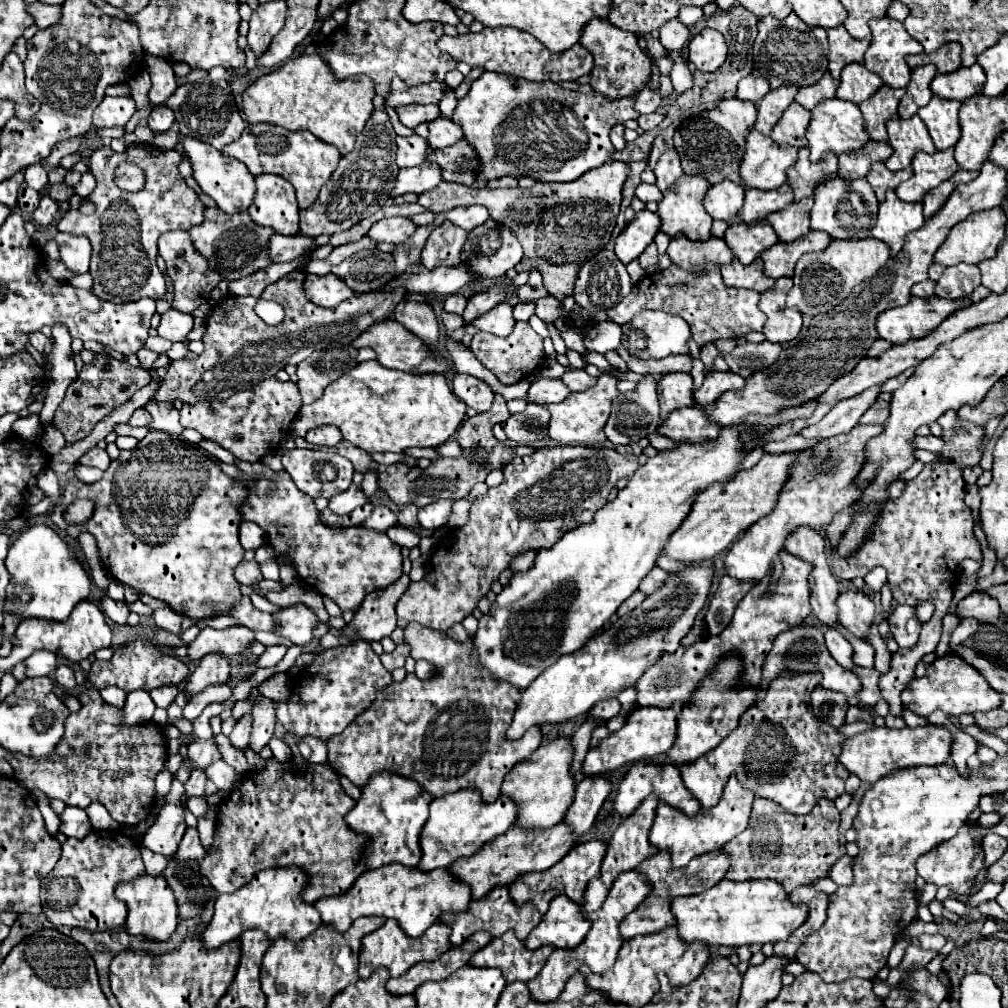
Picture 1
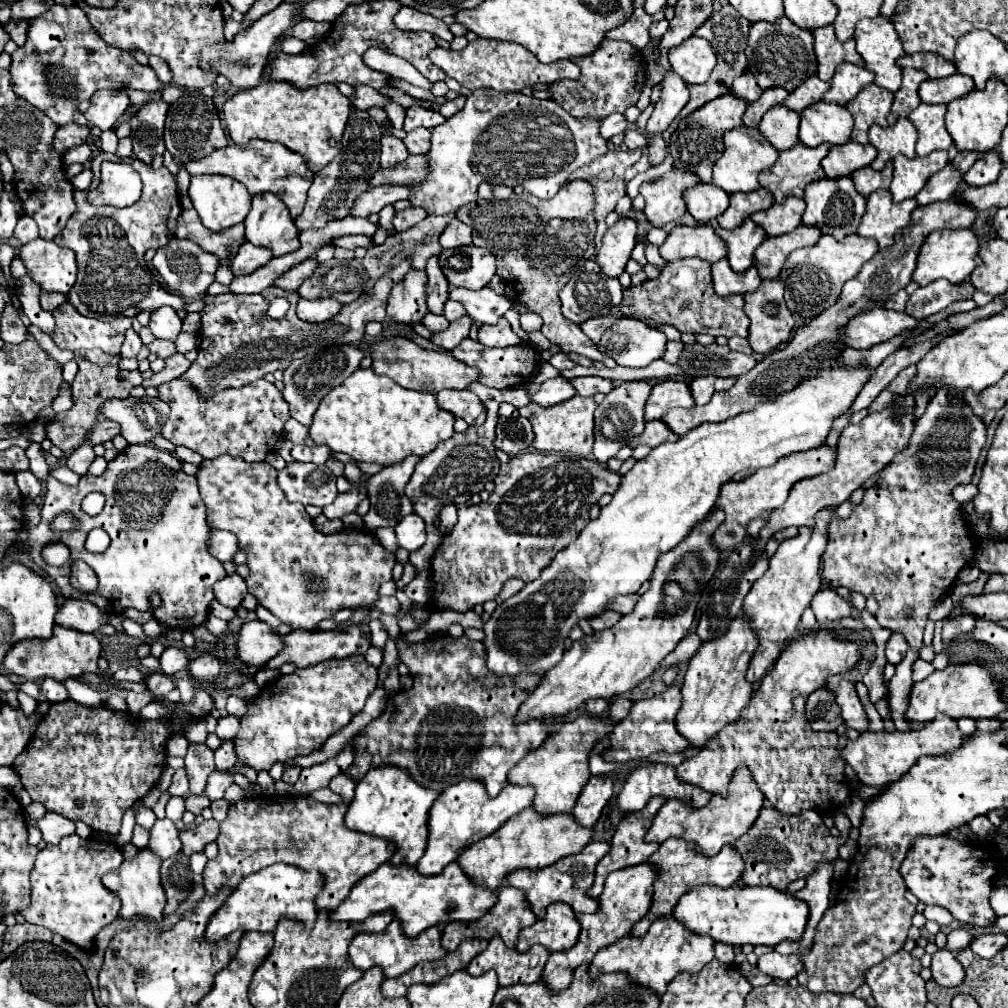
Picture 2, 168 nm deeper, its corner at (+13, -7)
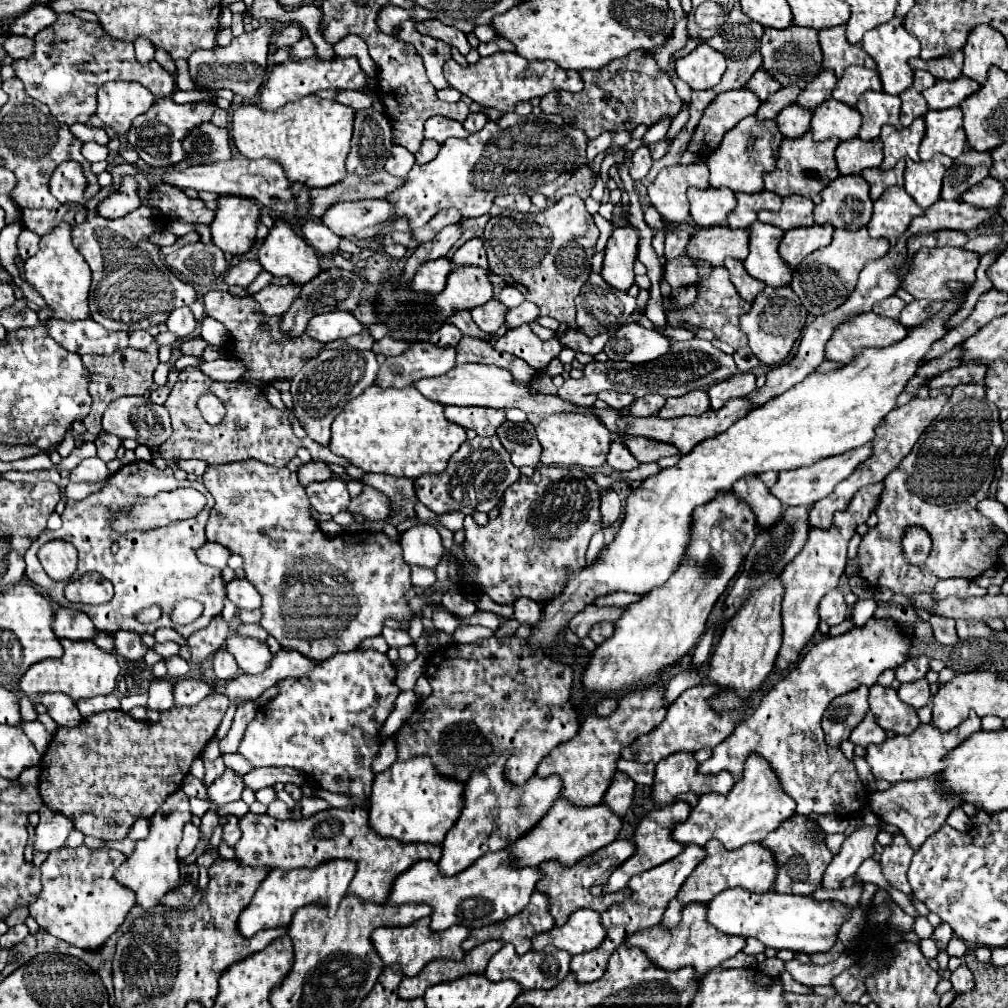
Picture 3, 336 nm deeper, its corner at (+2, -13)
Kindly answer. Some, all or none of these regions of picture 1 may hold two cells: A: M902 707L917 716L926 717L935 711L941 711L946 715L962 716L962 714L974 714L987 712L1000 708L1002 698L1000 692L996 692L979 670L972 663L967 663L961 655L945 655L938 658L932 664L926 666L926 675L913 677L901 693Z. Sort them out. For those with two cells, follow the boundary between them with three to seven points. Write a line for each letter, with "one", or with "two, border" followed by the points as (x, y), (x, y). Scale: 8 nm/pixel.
A: one

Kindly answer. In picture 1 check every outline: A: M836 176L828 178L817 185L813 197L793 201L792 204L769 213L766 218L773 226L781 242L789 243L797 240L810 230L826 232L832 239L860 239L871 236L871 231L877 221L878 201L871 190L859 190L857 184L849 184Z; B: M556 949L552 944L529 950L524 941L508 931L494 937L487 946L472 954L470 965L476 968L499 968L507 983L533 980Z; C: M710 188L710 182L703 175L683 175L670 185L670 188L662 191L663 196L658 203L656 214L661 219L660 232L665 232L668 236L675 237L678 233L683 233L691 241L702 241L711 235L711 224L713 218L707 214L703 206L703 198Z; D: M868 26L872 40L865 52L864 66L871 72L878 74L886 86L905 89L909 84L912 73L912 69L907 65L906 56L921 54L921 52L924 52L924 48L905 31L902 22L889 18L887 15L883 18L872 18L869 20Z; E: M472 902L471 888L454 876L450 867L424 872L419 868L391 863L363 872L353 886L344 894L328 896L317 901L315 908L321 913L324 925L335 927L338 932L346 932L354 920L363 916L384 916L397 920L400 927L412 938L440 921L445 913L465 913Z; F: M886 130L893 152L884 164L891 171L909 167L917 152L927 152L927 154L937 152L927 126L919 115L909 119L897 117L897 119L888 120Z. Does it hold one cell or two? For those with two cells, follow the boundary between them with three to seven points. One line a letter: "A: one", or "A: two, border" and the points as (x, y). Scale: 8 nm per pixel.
A: two, border (813, 197), (813, 203), (809, 212), (809, 226), (811, 229)
B: one
C: one
D: one
E: one
F: one

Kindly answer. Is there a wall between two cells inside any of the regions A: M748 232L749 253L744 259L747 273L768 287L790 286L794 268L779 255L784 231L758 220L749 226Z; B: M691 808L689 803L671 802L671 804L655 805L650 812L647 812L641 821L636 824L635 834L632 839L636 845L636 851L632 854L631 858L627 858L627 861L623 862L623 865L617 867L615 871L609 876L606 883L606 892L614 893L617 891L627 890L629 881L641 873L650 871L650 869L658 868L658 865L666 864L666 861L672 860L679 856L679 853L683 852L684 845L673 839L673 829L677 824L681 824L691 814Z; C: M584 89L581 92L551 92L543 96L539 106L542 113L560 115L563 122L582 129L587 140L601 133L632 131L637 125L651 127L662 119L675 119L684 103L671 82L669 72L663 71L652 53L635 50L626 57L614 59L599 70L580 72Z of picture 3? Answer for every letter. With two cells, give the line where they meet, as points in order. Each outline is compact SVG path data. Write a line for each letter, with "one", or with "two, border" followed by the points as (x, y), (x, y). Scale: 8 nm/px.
A: one
B: one
C: one

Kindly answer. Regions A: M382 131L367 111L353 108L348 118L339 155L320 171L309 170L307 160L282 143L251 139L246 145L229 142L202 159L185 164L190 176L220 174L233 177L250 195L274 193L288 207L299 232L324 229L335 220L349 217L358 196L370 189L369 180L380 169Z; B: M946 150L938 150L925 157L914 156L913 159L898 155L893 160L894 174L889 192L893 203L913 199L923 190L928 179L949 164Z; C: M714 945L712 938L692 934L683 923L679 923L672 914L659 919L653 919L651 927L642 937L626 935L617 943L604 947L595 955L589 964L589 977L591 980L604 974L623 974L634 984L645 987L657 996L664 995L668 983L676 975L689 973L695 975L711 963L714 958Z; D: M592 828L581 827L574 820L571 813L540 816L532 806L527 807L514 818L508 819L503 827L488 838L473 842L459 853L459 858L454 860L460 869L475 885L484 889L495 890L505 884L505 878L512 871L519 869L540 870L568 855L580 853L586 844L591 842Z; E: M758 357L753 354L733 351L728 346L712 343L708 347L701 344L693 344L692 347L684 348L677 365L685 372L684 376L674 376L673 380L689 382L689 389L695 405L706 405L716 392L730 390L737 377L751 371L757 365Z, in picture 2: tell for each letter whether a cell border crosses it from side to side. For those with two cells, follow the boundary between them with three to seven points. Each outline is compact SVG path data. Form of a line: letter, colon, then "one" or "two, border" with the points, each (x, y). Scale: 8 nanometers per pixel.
A: two, border (315, 172), (312, 176), (312, 182), (307, 191), (303, 208), (295, 220)
B: one
C: one
D: one
E: two, border (735, 378), (732, 376), (702, 375), (696, 376), (689, 382)

